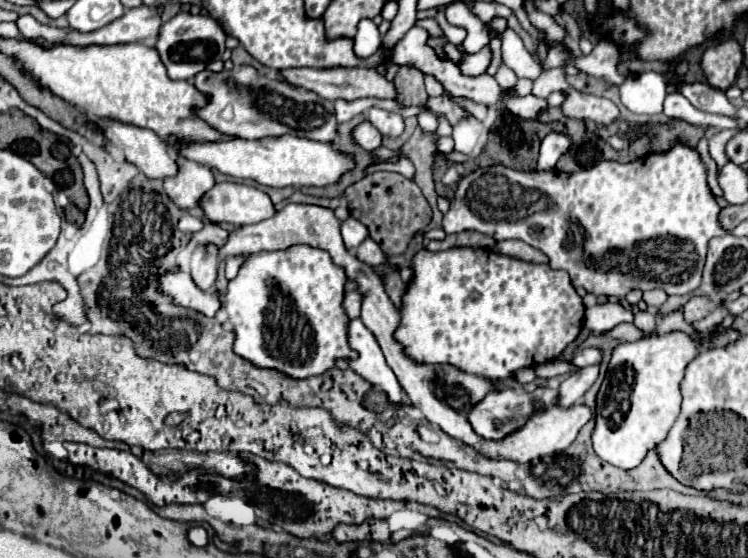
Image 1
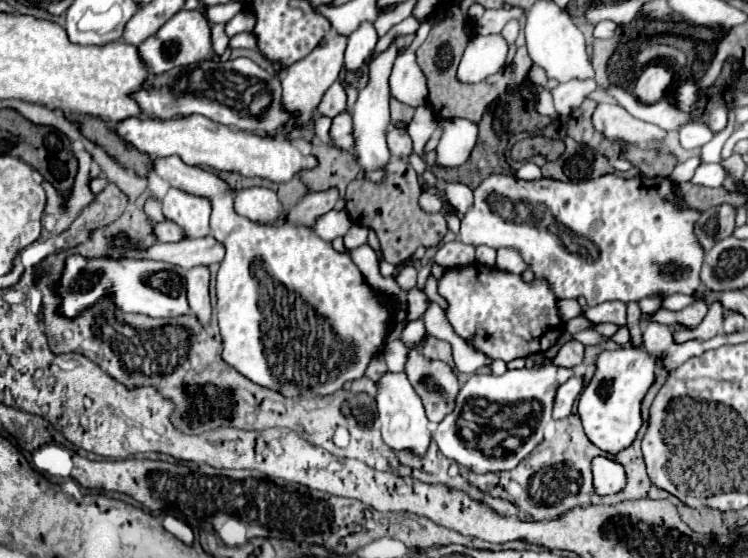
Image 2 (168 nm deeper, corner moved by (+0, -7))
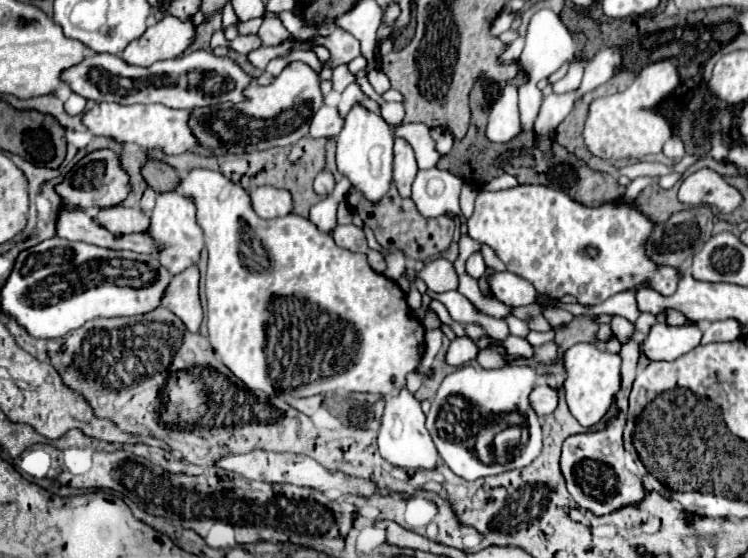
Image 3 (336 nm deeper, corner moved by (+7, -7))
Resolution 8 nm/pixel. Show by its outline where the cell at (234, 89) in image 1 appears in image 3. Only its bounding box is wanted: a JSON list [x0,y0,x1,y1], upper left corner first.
[61,51,253,109]

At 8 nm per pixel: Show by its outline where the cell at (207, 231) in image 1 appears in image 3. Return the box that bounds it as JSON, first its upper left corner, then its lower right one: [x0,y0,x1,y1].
[95,207,149,235]

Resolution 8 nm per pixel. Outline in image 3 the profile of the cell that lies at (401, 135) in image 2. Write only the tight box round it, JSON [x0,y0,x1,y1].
[393,137,417,197]

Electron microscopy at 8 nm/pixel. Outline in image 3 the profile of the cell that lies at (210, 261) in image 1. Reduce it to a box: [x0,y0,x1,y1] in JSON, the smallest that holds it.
[163,265,203,333]

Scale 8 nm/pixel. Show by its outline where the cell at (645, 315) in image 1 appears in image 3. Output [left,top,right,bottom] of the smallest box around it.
[641,323,703,361]

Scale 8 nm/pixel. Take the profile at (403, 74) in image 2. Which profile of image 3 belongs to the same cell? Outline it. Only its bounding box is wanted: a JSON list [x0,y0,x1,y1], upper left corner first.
[369,69,391,95]

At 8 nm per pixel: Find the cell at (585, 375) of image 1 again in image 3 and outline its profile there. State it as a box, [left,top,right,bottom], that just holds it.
[529,383,559,417]

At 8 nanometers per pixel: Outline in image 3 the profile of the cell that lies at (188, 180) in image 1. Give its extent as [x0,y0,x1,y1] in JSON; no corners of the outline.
[149,191,203,275]

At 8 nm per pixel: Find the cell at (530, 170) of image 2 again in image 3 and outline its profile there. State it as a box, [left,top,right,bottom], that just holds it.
[485,173,519,191]

